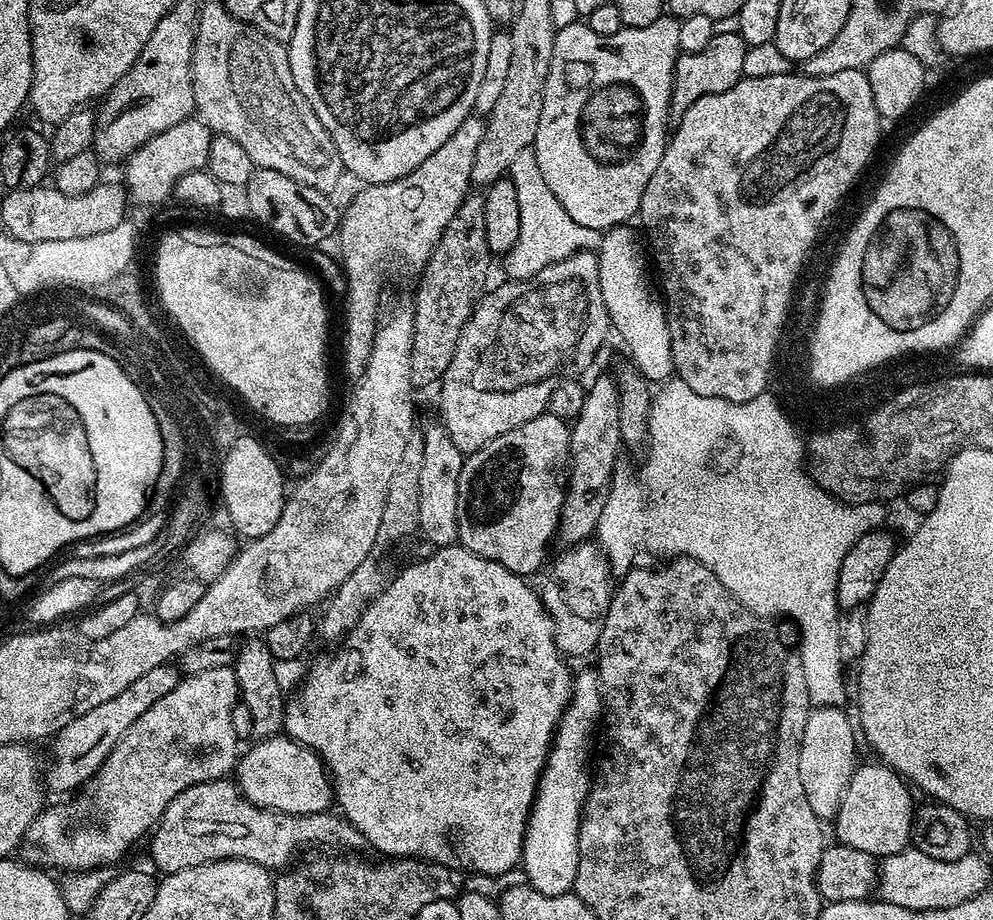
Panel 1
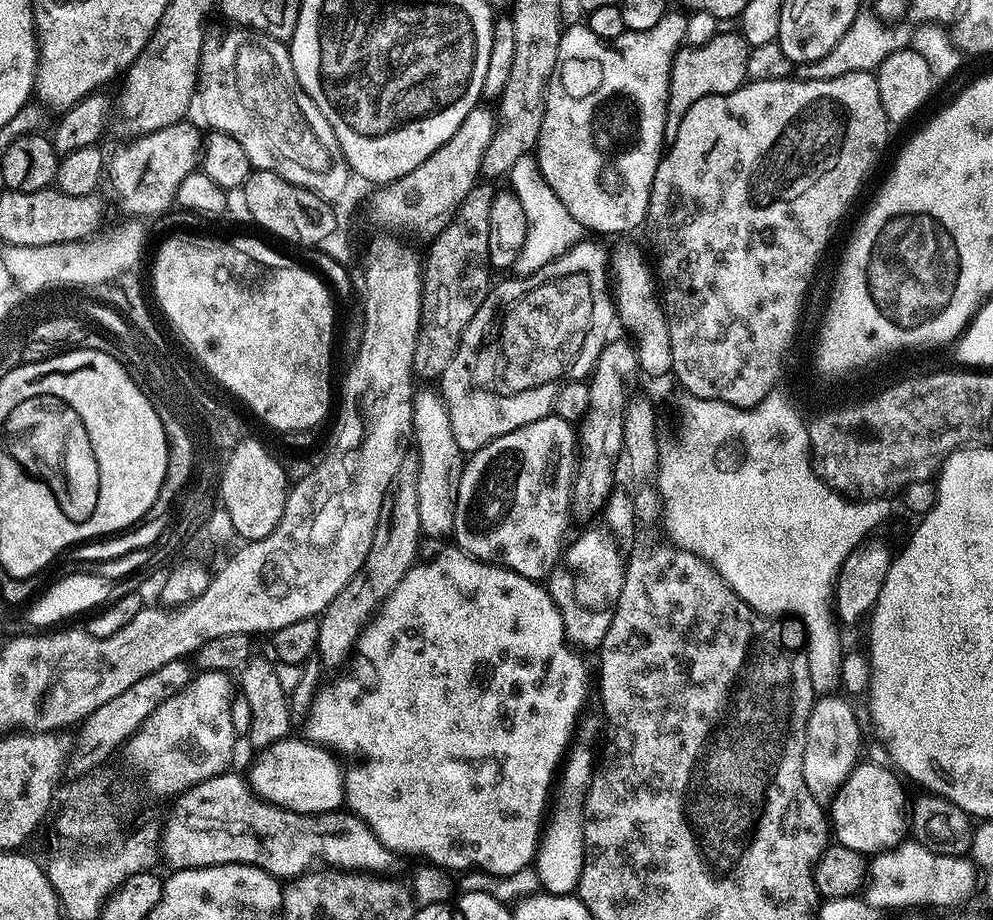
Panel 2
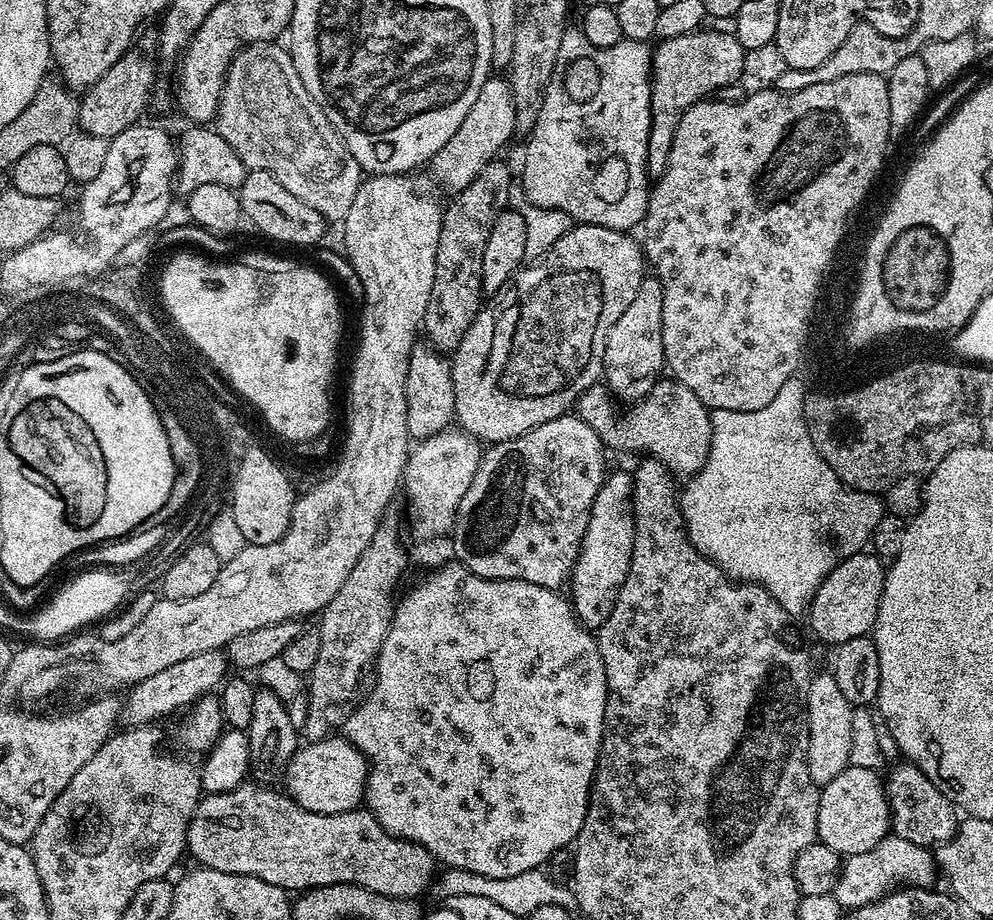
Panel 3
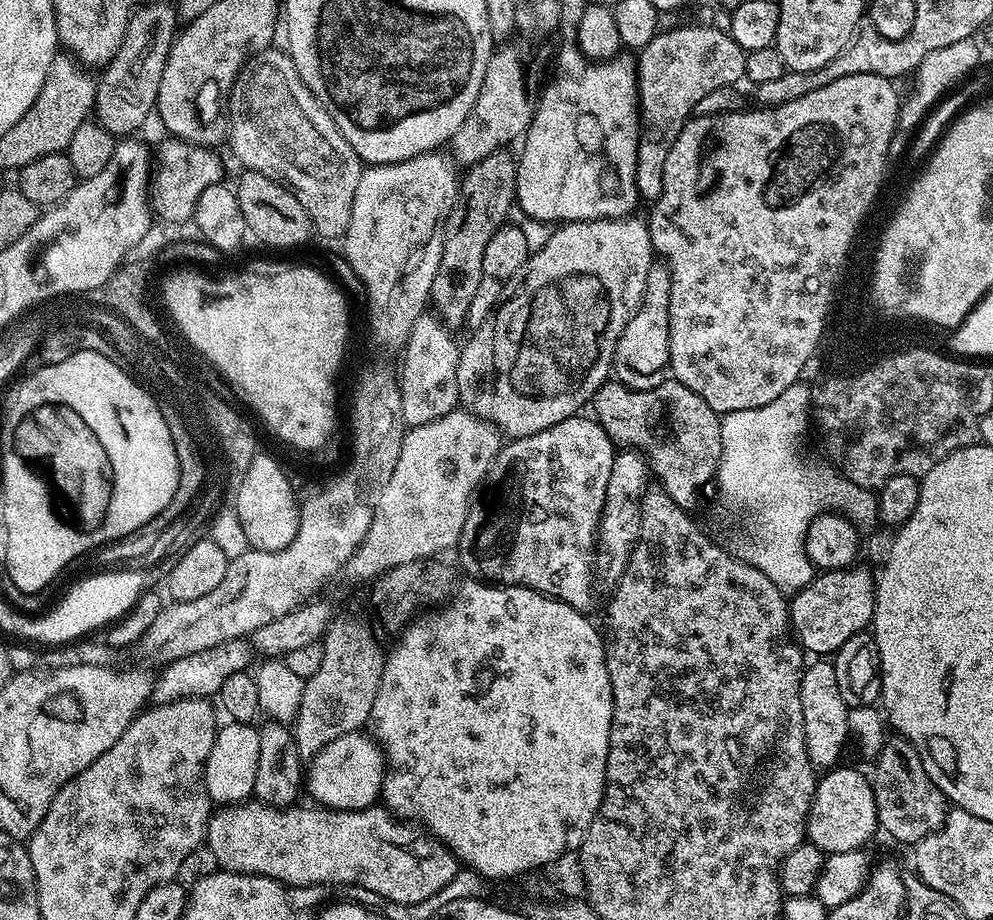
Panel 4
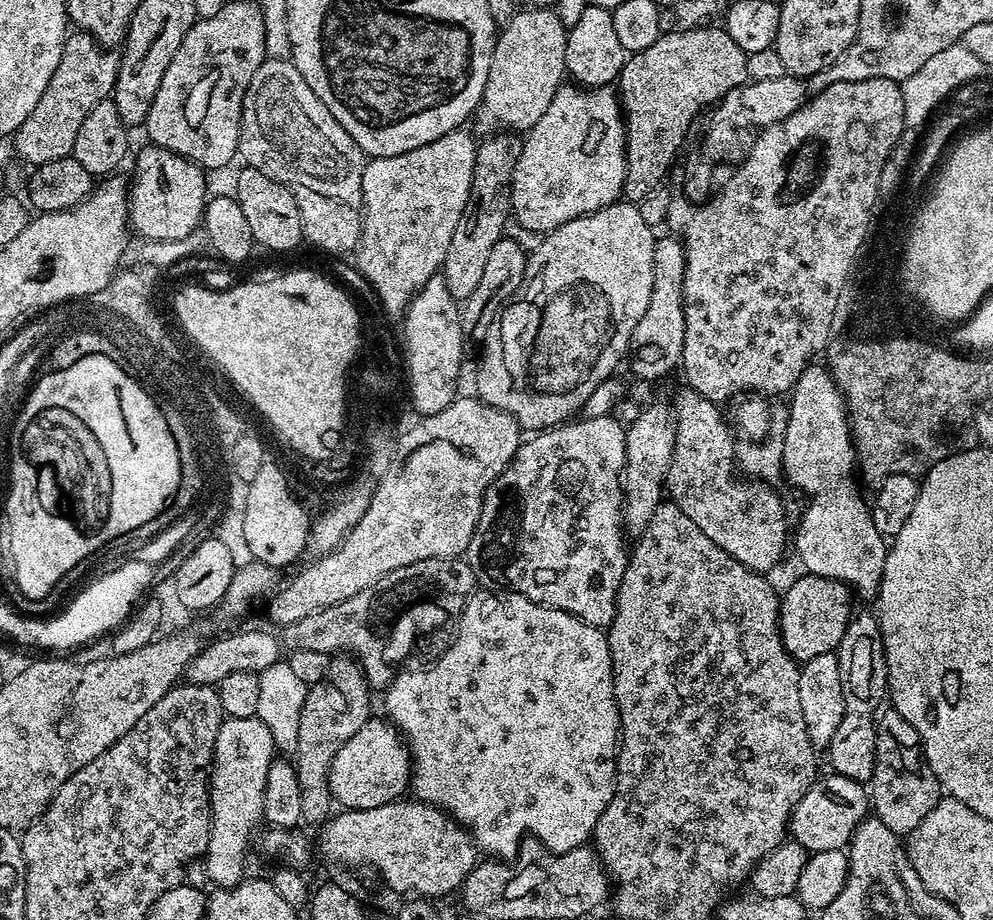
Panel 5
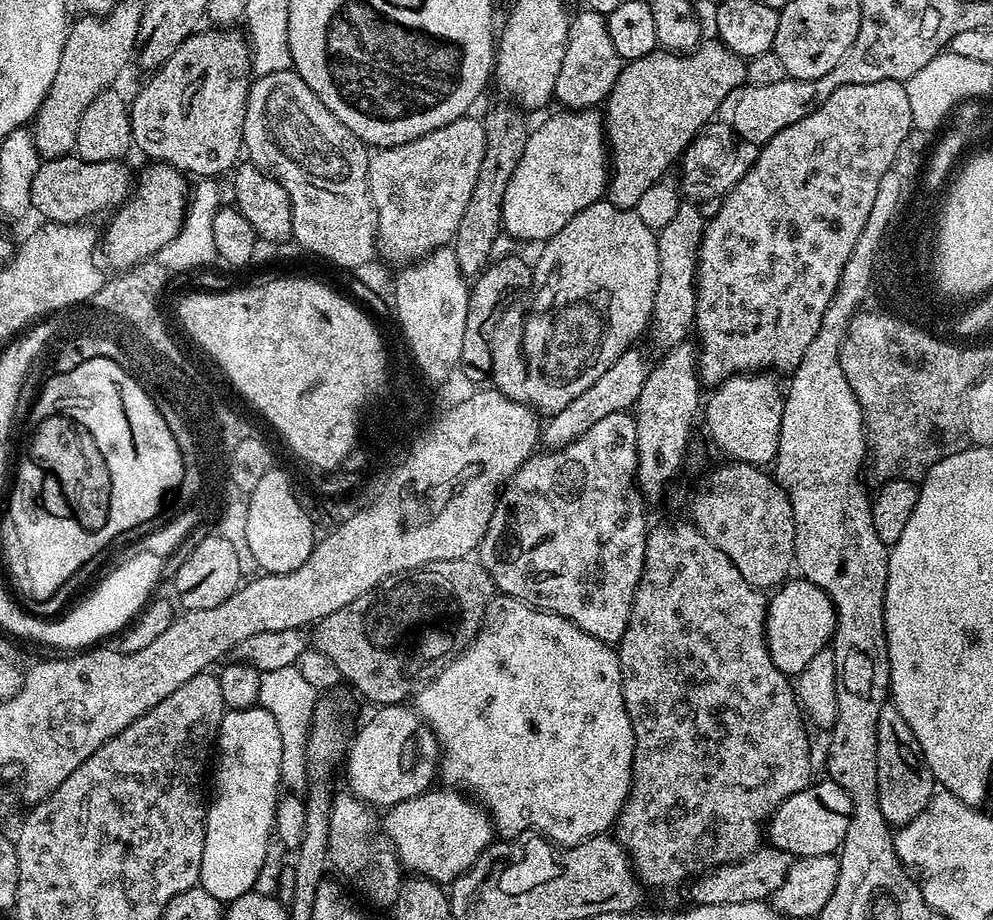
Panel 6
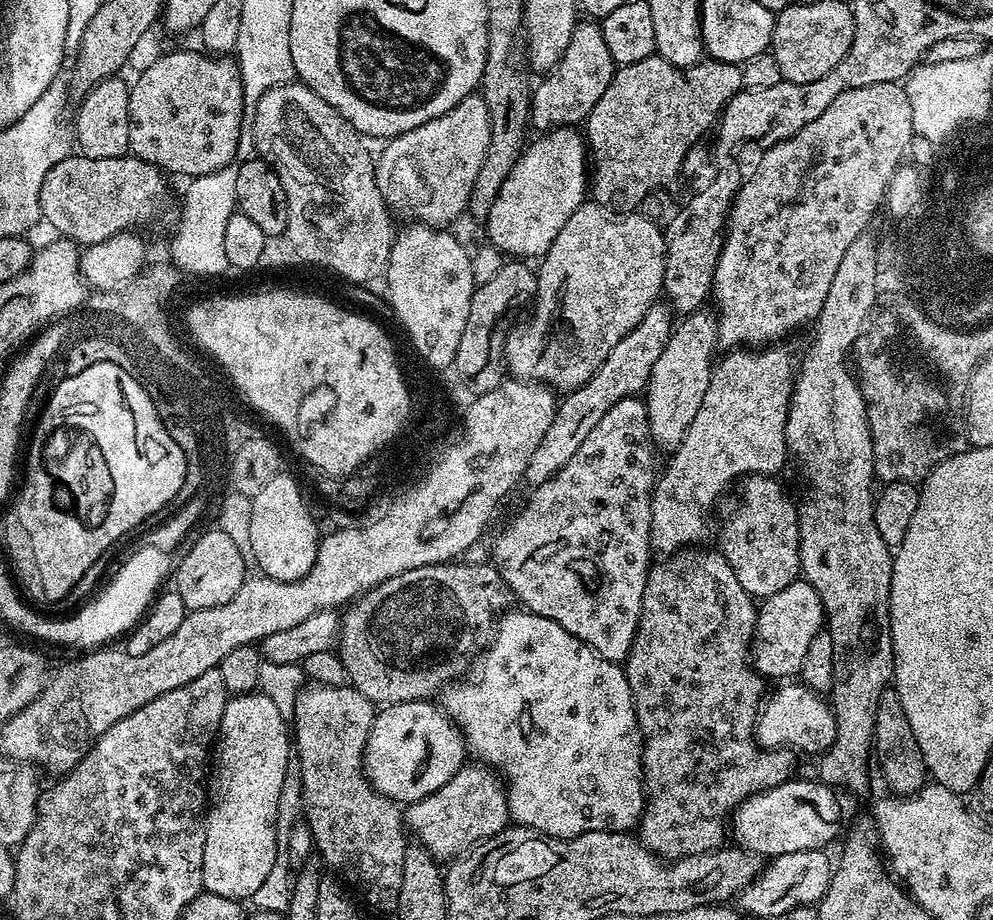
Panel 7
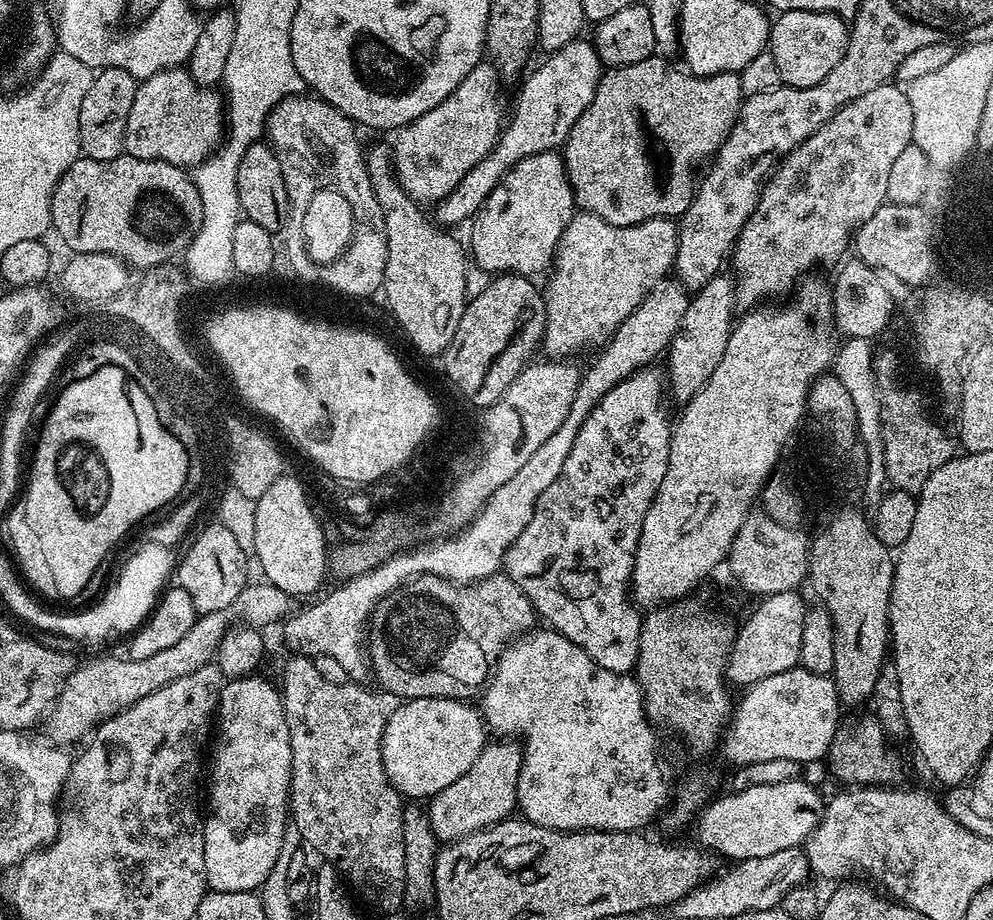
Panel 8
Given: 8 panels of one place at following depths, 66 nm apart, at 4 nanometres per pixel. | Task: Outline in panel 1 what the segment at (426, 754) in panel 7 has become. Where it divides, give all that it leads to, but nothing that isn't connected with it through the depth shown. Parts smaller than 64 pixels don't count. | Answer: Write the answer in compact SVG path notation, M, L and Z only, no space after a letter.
M284 734L257 739L253 744L245 756L243 753L239 757L234 769L235 783L251 804L291 816L309 816L315 812L329 811L334 800L332 781L317 752L311 752L305 744Z

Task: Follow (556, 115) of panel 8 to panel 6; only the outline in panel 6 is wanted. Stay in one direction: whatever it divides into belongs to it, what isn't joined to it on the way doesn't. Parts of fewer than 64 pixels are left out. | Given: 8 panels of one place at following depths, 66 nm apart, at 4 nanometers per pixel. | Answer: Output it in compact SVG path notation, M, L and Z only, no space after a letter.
M580 10L568 22L566 55L562 57L562 70L558 70L555 103L568 110L592 110L603 105L614 82L618 82L621 67L622 61L610 39L605 13Z

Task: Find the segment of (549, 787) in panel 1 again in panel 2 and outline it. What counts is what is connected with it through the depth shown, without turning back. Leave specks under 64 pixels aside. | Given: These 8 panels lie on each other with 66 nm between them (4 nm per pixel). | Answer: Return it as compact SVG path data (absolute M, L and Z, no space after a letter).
M573 747L567 753L562 764L562 780L568 789L564 792L562 808L555 818L543 831L540 845L536 848L534 867L540 887L543 891L559 896L570 896L575 893L578 882L582 878L582 862L584 861L584 821L582 809L584 807L584 793L588 790L588 783L592 781L594 756L584 748Z

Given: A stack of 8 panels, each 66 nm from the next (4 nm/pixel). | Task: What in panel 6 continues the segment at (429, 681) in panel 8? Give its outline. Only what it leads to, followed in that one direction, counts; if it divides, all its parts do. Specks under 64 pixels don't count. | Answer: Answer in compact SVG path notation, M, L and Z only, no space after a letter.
M465 558L463 560L439 560L438 562L426 562L426 566L418 566L414 570L406 570L394 574L390 578L386 578L378 586L374 586L374 590L370 590L366 594L362 594L362 598L354 598L354 602L350 602L350 606L342 606L342 610L334 610L334 614L330 614L326 618L322 618L319 624L315 625L314 631L311 633L310 640L315 648L322 654L326 654L326 658L334 661L334 666L338 666L341 677L345 681L349 680L366 699L372 703L372 706L383 706L386 704L399 704L407 701L413 695L414 689L421 682L427 682L433 676L439 674L444 667L447 666L453 658L460 655L468 643L480 631L484 614L489 604L492 603L492 597L497 595L496 586L493 584L490 574L486 574L486 570L475 559Z

